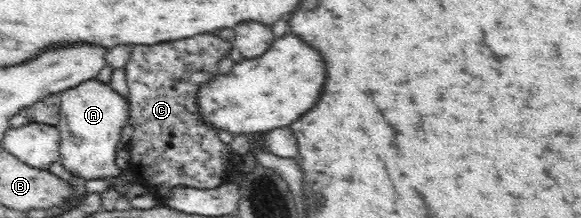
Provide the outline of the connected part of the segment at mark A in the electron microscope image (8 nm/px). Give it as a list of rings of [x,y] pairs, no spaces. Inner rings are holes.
[[[105,79],[85,81],[72,89],[66,89],[58,94],[58,97],[61,99],[61,111],[56,123],[59,135],[57,153],[63,167],[73,175],[84,177],[86,180],[119,177],[124,170],[116,165],[116,152],[122,129],[126,123],[129,123],[129,106],[125,105],[124,97],[117,93]]]

